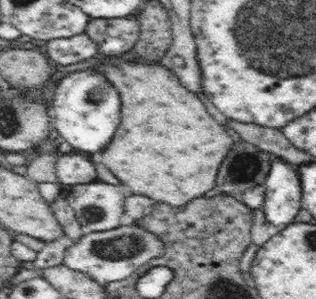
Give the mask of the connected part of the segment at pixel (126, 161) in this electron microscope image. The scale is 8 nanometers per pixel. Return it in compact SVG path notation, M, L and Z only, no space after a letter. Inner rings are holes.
M142 60L102 62L95 66L99 72L119 92L122 100L122 122L112 138L112 142L102 150L102 164L112 170L112 174L126 186L132 186L134 194L144 194L158 202L168 202L175 207L184 206L192 198L202 196L216 184L216 174L226 158L232 138L224 128L206 112L204 104L182 88L180 80L160 62Z

